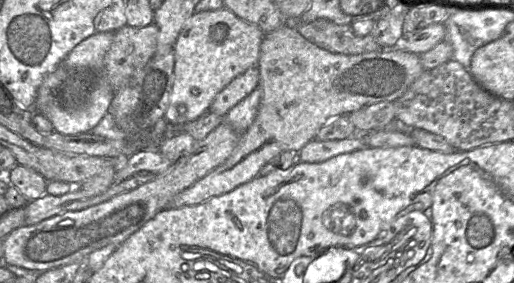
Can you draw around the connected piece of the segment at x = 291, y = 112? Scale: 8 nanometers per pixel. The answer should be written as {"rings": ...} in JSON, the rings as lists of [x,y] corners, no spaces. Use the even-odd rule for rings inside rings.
{"rings":[[[285,22],[278,29],[264,34],[258,60],[261,99],[256,117],[240,135],[239,142],[227,160],[190,187],[176,194],[170,208],[193,206],[212,197],[228,193],[259,175],[260,169],[271,159],[284,152],[297,152],[315,139],[320,128],[331,120],[350,115],[369,105],[400,98],[425,70],[420,55],[401,46],[357,55],[332,53],[309,42],[290,24]]]}

